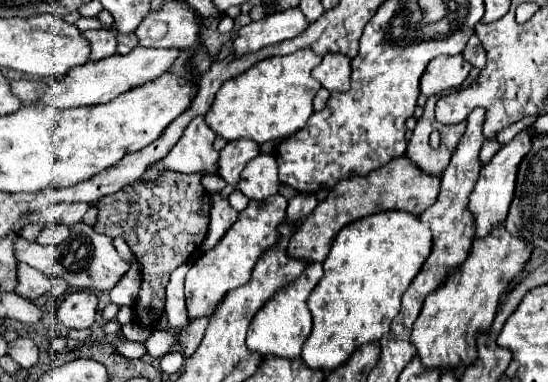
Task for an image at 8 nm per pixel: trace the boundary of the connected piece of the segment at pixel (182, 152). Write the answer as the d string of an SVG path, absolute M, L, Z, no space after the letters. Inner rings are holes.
M204 117L192 119L186 127L182 139L174 145L174 149L148 167L140 177L144 183L156 181L162 171L194 171L202 175L218 175L218 151L212 147L216 133L204 123Z

